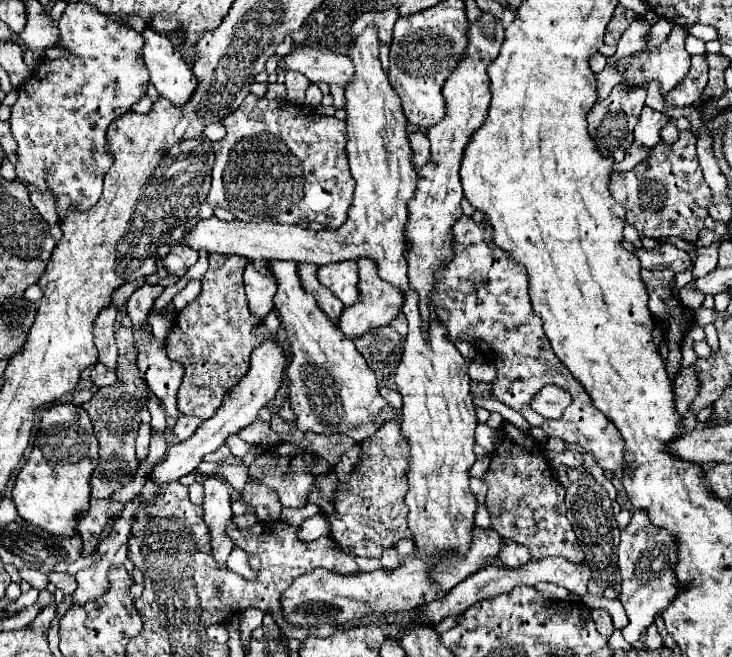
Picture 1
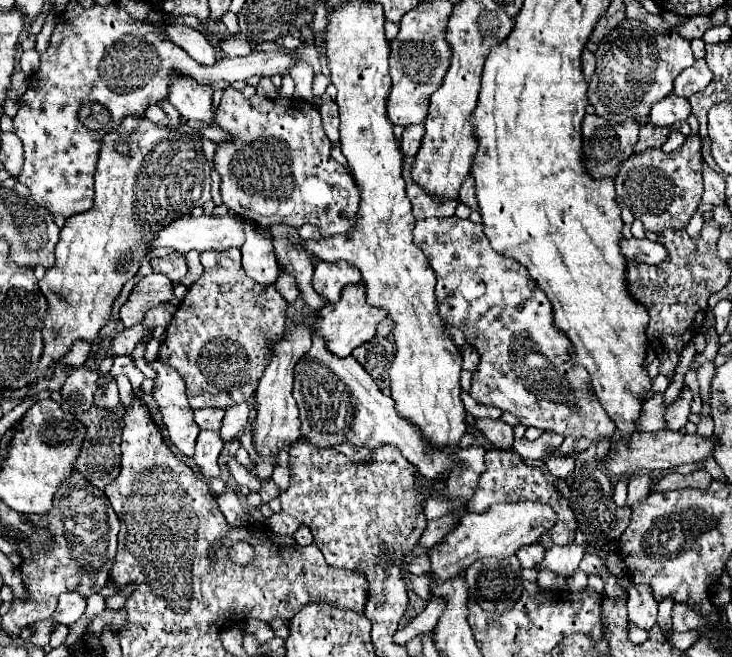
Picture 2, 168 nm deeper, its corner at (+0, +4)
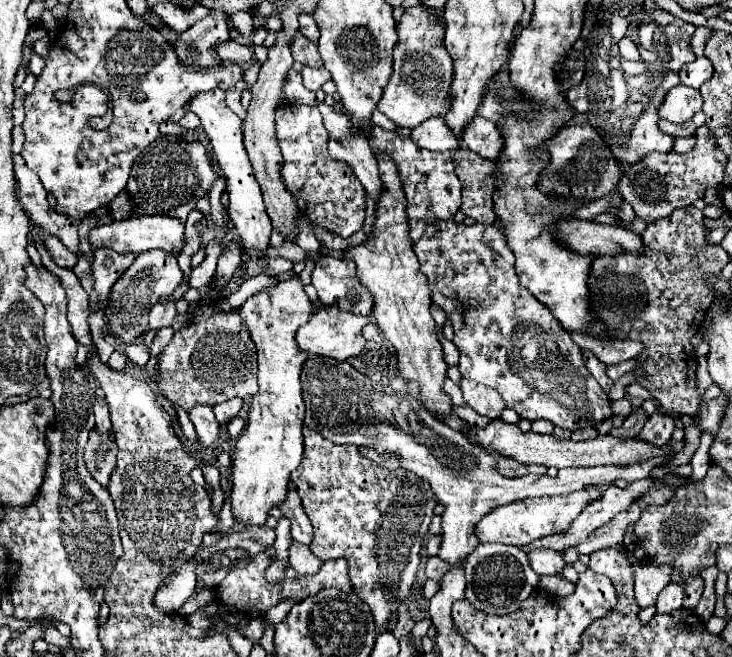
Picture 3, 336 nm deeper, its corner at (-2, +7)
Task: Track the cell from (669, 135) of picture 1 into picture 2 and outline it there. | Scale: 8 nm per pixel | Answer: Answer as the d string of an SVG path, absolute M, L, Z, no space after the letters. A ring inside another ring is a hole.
M673 133L673 135L669 135L669 139L663 143L663 151L665 153L673 153L673 151L677 151L681 145L685 143L685 137L681 135L681 133Z

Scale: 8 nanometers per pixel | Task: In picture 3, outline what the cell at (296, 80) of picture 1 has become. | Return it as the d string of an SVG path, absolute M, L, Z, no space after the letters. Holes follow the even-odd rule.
M303 66L301 70L301 78L303 78L303 86L307 90L319 90L327 80L331 80L331 74L325 70L325 68L309 68L309 66Z

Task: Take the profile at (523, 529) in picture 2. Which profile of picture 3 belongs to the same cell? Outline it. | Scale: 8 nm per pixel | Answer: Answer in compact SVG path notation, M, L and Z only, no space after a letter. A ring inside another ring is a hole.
M585 488L573 494L565 494L565 496L525 498L525 500L505 504L505 506L497 506L475 524L475 536L479 538L479 542L501 542L501 544L525 548L531 542L547 534L557 534L557 532L567 530L569 524L575 520L575 516L583 510L583 506L597 496L601 496L599 488Z

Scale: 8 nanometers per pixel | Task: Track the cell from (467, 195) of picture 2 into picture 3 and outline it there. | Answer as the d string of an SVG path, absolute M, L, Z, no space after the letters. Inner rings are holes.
M459 148L453 154L453 160L455 160L455 172L463 184L461 210L481 224L493 224L497 220L491 200L491 194L495 190L491 174L495 164L465 148Z

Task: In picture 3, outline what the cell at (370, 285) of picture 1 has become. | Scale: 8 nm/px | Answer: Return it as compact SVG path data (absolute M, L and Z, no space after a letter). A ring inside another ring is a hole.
M337 304L333 306L323 306L319 308L307 324L303 324L297 332L297 344L301 346L301 350L309 352L309 354L317 354L317 356L327 356L327 358L335 358L335 360L347 360L351 356L357 356L357 352L361 352L365 348L365 338L361 336L361 330L365 324L369 324L369 316L357 316L351 312L343 312L337 308Z

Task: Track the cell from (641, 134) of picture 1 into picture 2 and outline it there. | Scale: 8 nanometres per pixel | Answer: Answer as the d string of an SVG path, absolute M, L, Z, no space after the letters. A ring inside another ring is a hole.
M671 93L671 95L667 95L665 99L661 99L659 103L655 103L651 107L649 121L651 121L651 125L657 125L657 127L669 127L675 121L687 119L689 115L691 115L689 99Z

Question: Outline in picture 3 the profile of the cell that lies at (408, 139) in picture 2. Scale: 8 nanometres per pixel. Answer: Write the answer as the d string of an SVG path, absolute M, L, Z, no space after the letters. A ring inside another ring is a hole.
M439 116L429 118L423 124L419 124L417 128L413 128L411 140L419 148L427 148L427 150L455 150L455 148L459 148L457 138L453 136L453 132L445 124L445 120Z

